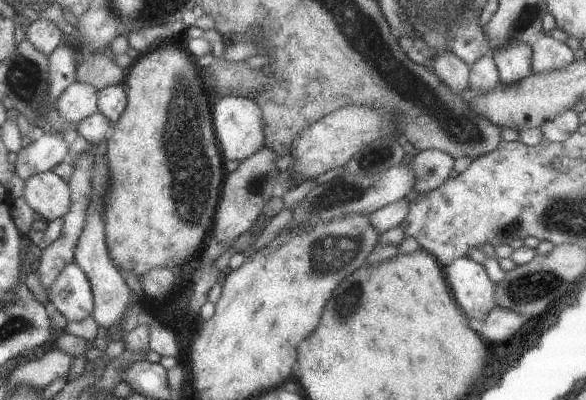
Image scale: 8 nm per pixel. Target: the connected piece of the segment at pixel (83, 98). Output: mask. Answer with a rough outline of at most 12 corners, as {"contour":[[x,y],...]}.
{"contour":[[74,80],[57,95],[62,121],[77,124],[97,110],[96,89]]}

